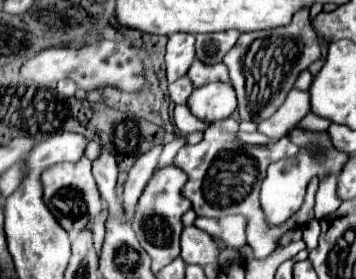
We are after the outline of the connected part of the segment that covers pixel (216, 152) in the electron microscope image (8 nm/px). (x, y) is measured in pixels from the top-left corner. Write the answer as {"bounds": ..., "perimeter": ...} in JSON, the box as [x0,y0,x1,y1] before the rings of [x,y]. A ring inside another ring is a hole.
{"bounds":[173,118,319,258],"perimeter":[[[225,118],[219,122],[211,122],[207,130],[203,132],[203,140],[195,146],[183,146],[173,164],[187,174],[187,184],[183,188],[183,196],[191,200],[193,210],[197,216],[207,216],[207,218],[223,218],[229,214],[241,214],[247,218],[247,244],[255,250],[257,258],[269,256],[275,248],[279,238],[293,230],[293,228],[303,228],[313,220],[313,208],[315,208],[315,194],[317,194],[317,184],[319,180],[311,180],[305,196],[305,204],[301,206],[299,214],[295,218],[287,220],[279,228],[269,228],[263,224],[263,210],[259,206],[259,188],[265,178],[267,166],[281,160],[281,158],[293,158],[301,152],[299,146],[291,144],[289,138],[279,140],[277,144],[267,144],[267,146],[249,146],[239,142],[239,120],[235,118]]]}

